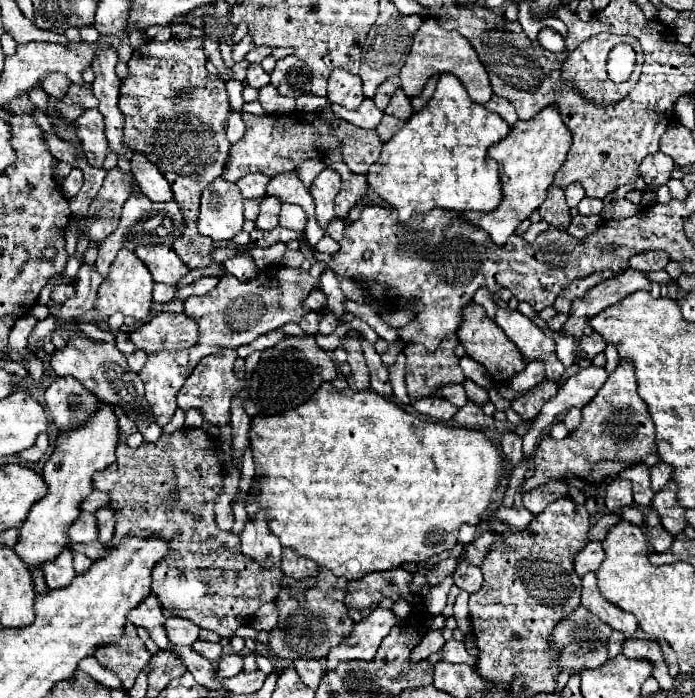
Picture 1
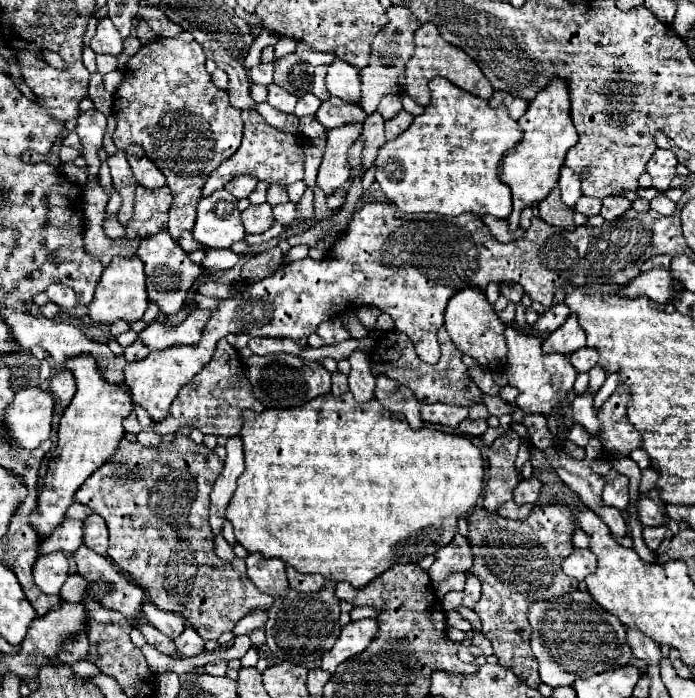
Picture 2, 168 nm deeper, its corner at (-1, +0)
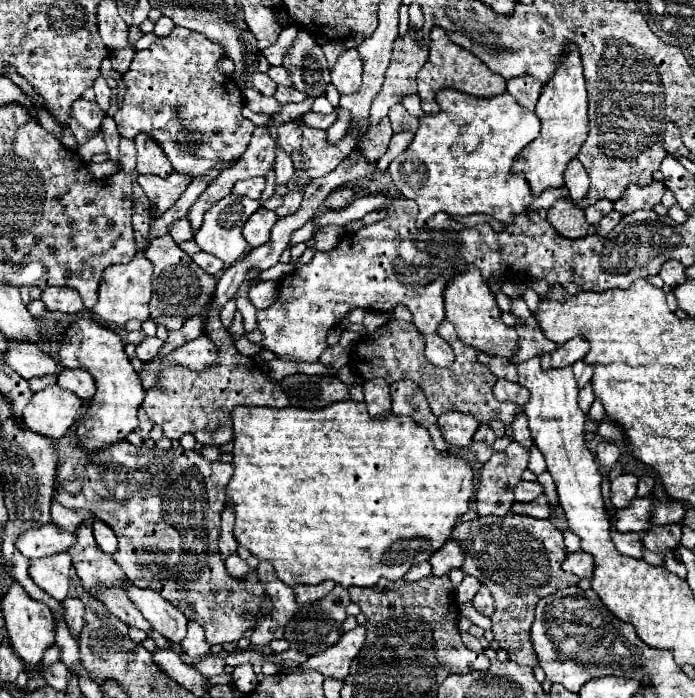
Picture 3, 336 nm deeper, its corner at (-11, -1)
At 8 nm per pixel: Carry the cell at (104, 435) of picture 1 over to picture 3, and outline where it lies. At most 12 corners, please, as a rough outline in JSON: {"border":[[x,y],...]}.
{"border":[[78,318],[60,362],[92,374],[76,428],[86,454],[138,426],[144,386],[118,334]]}

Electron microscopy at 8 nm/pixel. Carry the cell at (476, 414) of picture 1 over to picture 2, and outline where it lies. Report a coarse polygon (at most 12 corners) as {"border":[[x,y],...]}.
{"border":[[466,419],[458,431],[466,437],[480,437],[488,429],[484,419]]}

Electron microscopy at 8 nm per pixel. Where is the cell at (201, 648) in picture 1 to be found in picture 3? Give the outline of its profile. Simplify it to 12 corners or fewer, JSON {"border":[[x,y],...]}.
{"border":[[188,622],[188,636],[180,642],[184,654],[198,660],[210,652],[204,628]]}

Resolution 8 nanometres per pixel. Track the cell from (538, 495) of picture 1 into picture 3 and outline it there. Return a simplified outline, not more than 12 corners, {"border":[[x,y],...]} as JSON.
{"border":[[520,482],[514,494],[520,502],[542,496],[540,482]]}

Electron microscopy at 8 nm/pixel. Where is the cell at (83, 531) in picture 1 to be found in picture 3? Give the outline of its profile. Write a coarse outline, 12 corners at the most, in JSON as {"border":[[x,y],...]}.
{"border":[[46,524],[20,534],[16,548],[26,558],[66,552],[76,534]]}

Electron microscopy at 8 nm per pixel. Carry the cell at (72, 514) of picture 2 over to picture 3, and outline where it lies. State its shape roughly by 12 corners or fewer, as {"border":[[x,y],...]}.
{"border":[[52,502],[52,522],[76,532],[94,518],[90,510],[70,510]]}

